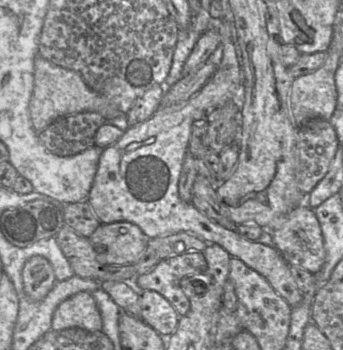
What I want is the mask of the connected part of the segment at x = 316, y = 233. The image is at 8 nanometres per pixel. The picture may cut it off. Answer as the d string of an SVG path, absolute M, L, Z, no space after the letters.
M305 203L295 206L286 221L271 232L273 246L289 265L312 274L318 272L325 260L324 241L313 208Z

